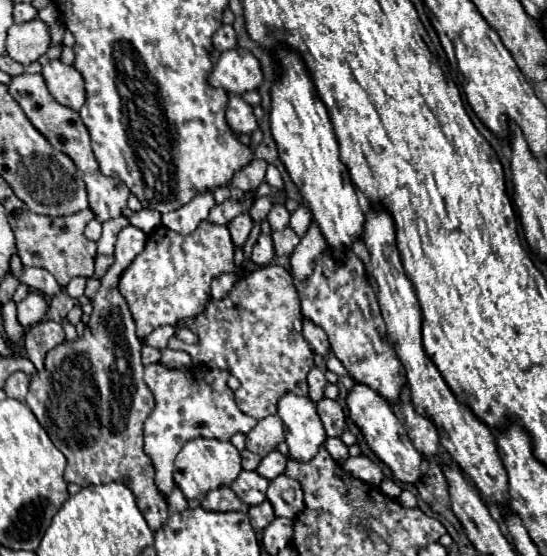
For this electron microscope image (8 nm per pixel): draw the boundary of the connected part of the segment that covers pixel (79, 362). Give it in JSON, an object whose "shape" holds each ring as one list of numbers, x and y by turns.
{"shape":[[127,226,119,232,115,244,115,264,101,278,101,286,97,296,93,298,93,314,87,324,89,334,79,336,77,342,61,342,51,348,45,356,45,370,37,370,29,378,29,394,27,404,33,410,39,424,51,434,51,442,63,452,67,458,65,482,75,482,79,486,91,484,107,484,107,482,123,482,133,494,135,502,147,520,151,530,159,530,167,522,167,500,157,490,153,476,153,464,149,456,143,452,143,424,151,414,155,400,147,384,143,382,143,364,141,364,141,340,135,334,135,322,131,318,129,306,125,298,117,290,117,282,123,270,131,264,131,260,145,248,147,234,135,226]]}

